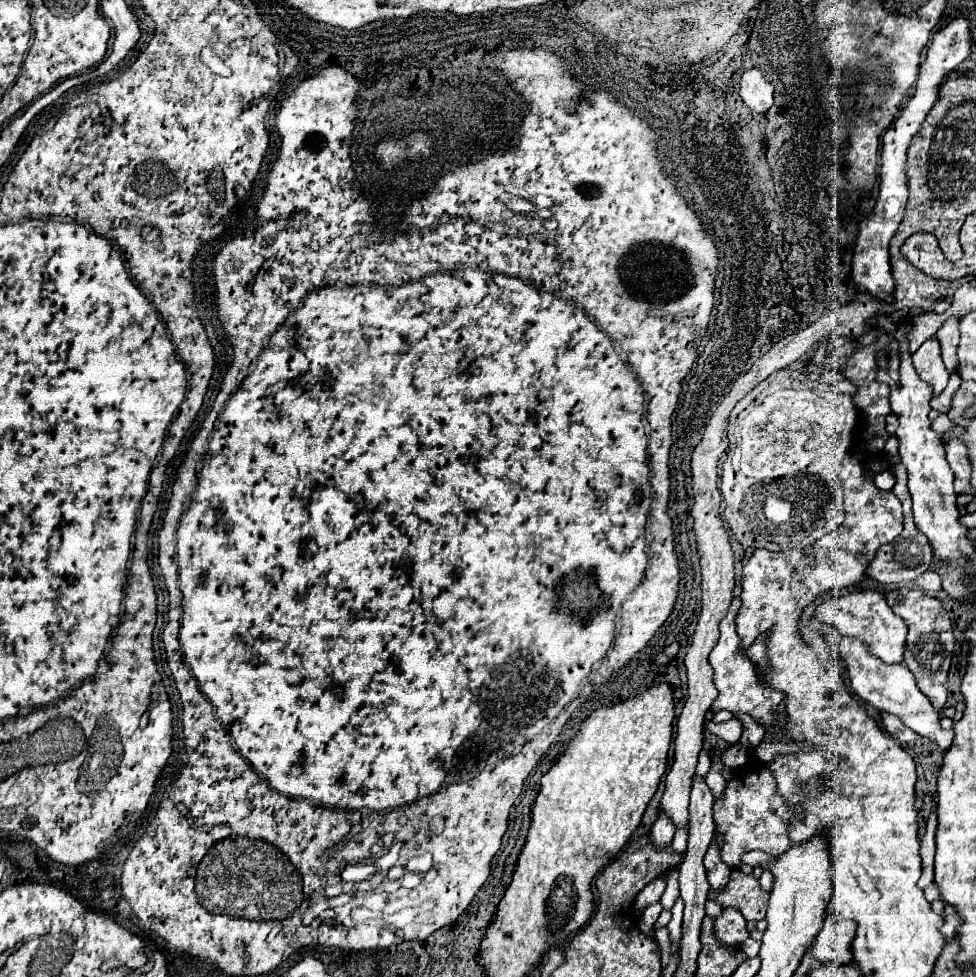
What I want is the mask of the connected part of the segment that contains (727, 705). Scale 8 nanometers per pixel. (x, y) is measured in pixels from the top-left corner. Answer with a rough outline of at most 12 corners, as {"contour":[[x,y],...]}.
{"contour":[[735,596],[709,662],[719,690],[711,711],[749,714],[777,732],[785,694],[759,680],[739,652]]}

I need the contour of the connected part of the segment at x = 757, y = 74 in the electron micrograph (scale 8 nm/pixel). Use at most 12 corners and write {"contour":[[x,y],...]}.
{"contour":[[759,68],[743,72],[739,96],[753,112],[773,106],[773,86]]}

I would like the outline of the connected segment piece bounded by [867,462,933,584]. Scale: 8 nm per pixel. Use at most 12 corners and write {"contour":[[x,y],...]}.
{"contour":[[893,464],[893,494],[903,502],[901,536],[879,550],[867,576],[913,582],[931,568],[931,544],[913,522],[907,468]]}

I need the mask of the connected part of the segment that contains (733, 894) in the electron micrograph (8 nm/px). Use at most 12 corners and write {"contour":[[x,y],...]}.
{"contour":[[733,870],[729,884],[711,892],[747,920],[763,920],[769,894],[753,874]]}

